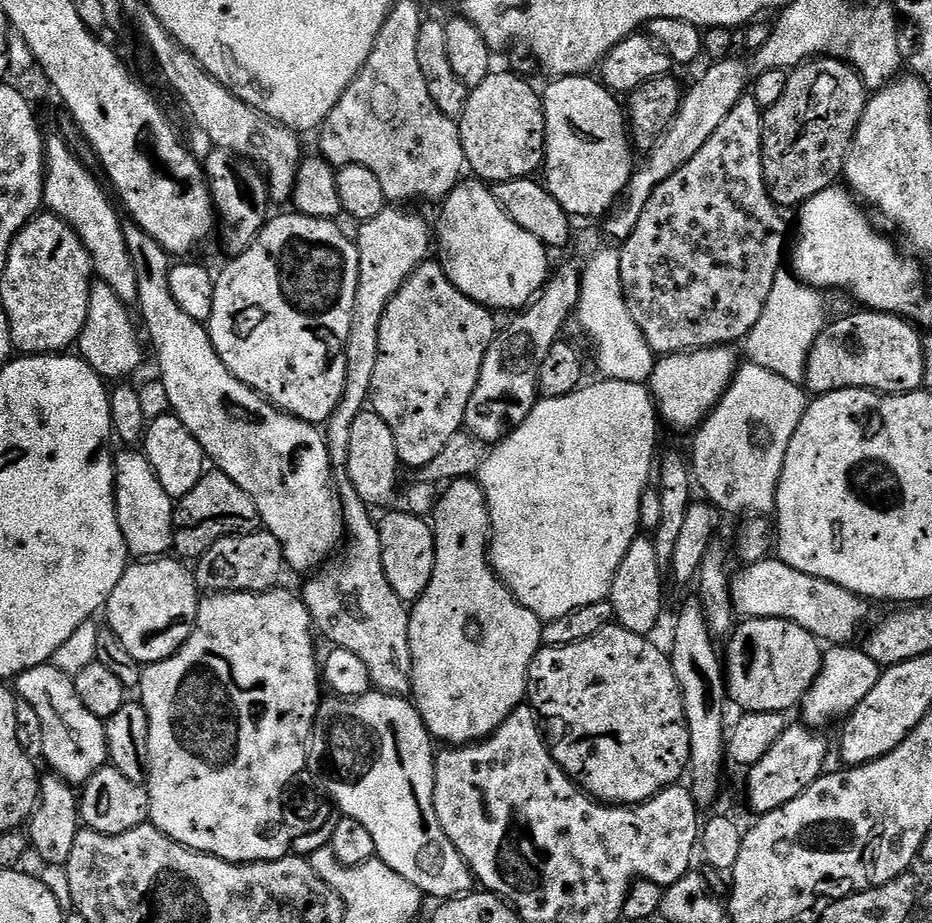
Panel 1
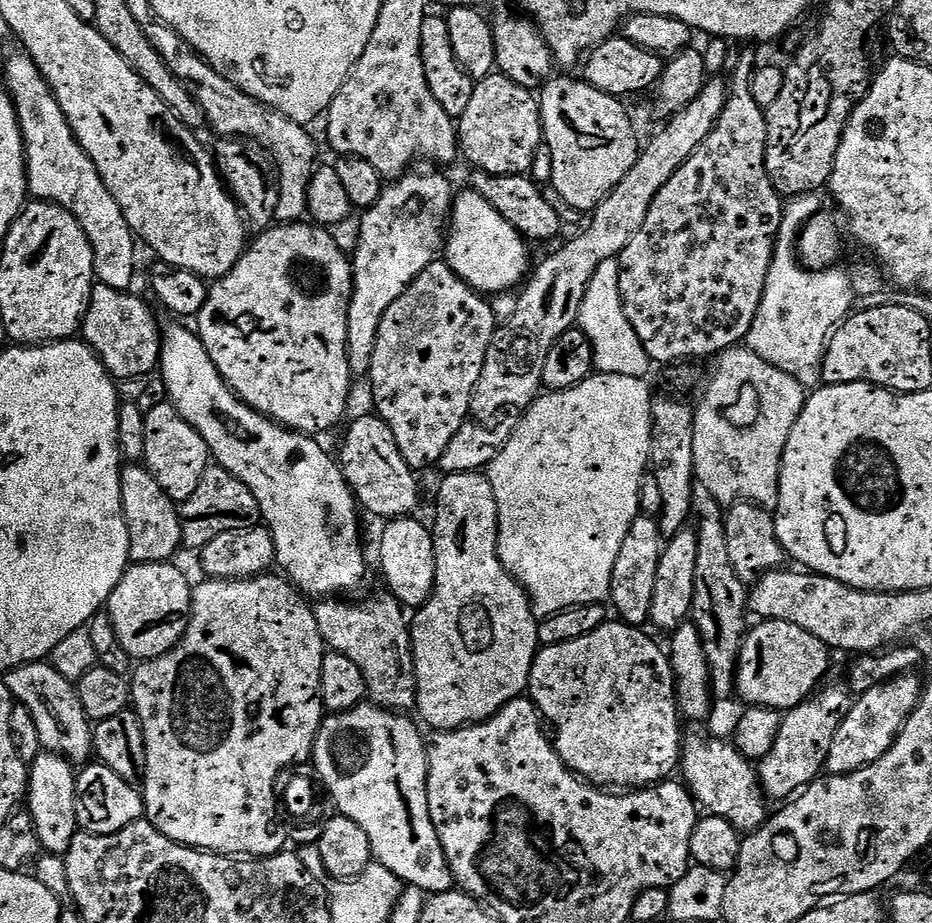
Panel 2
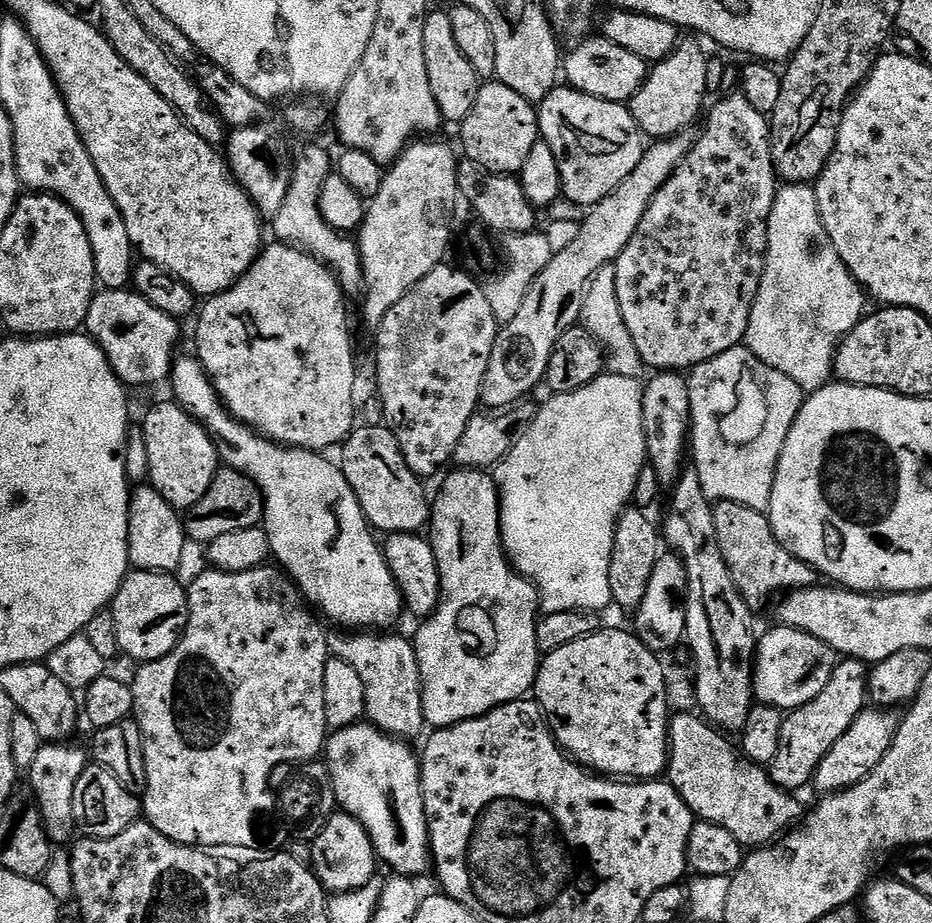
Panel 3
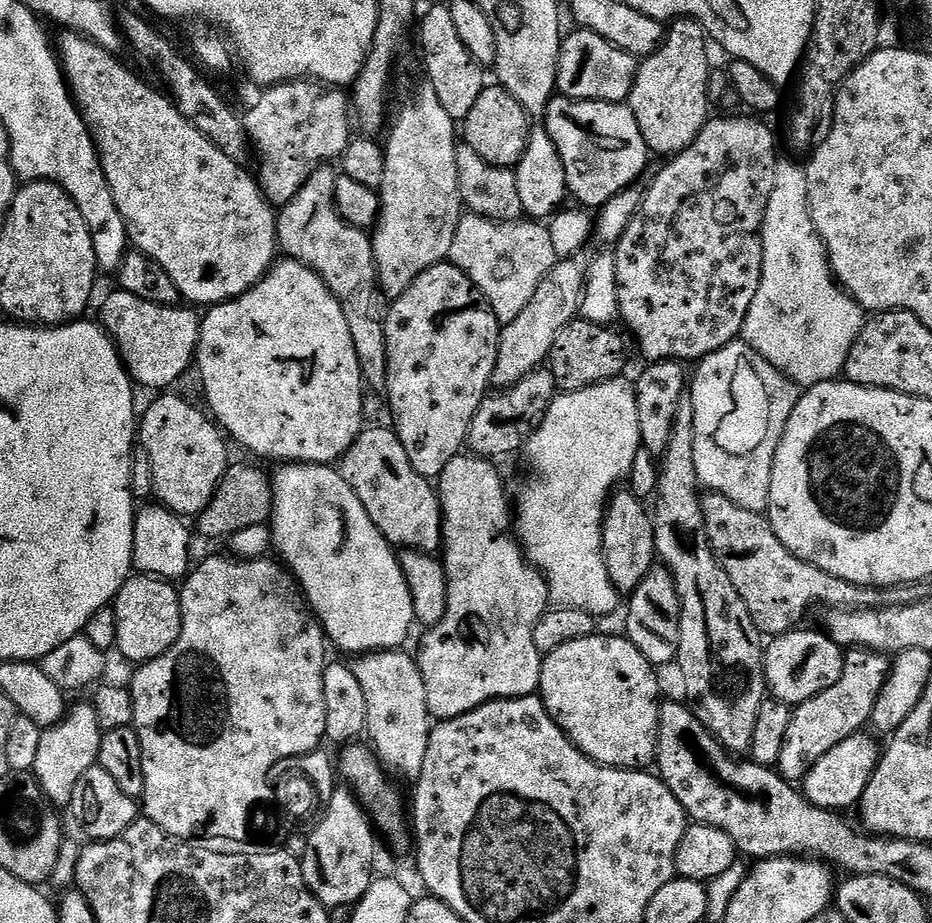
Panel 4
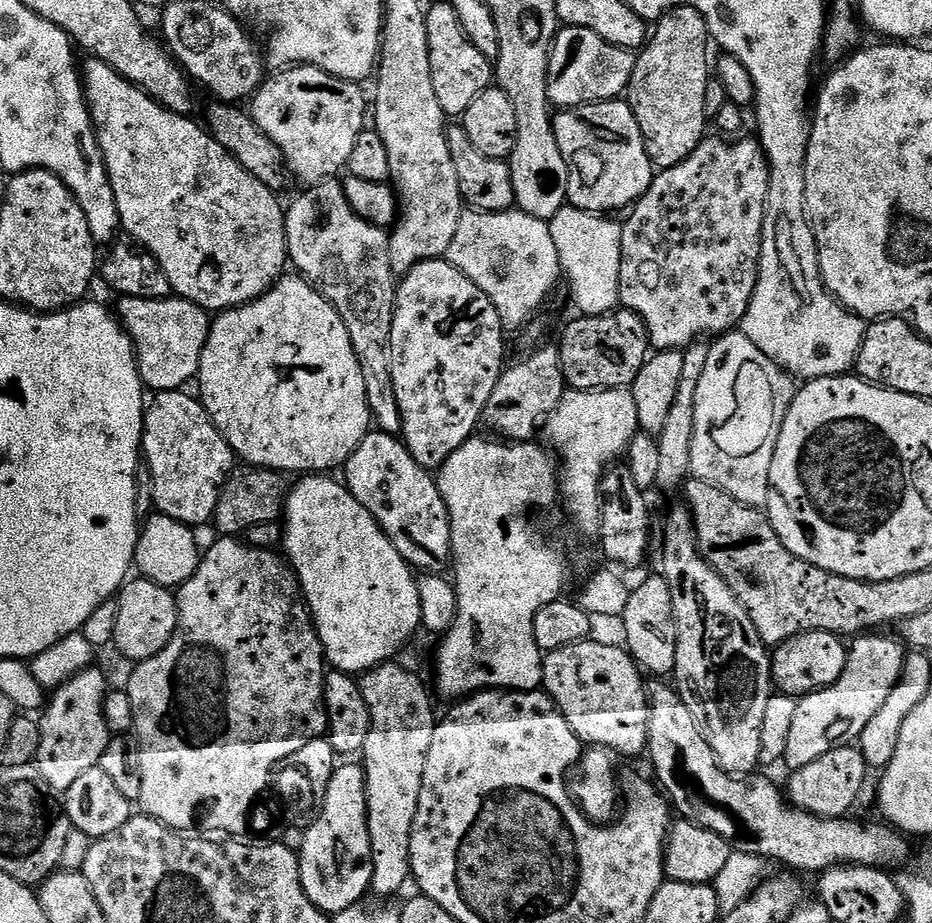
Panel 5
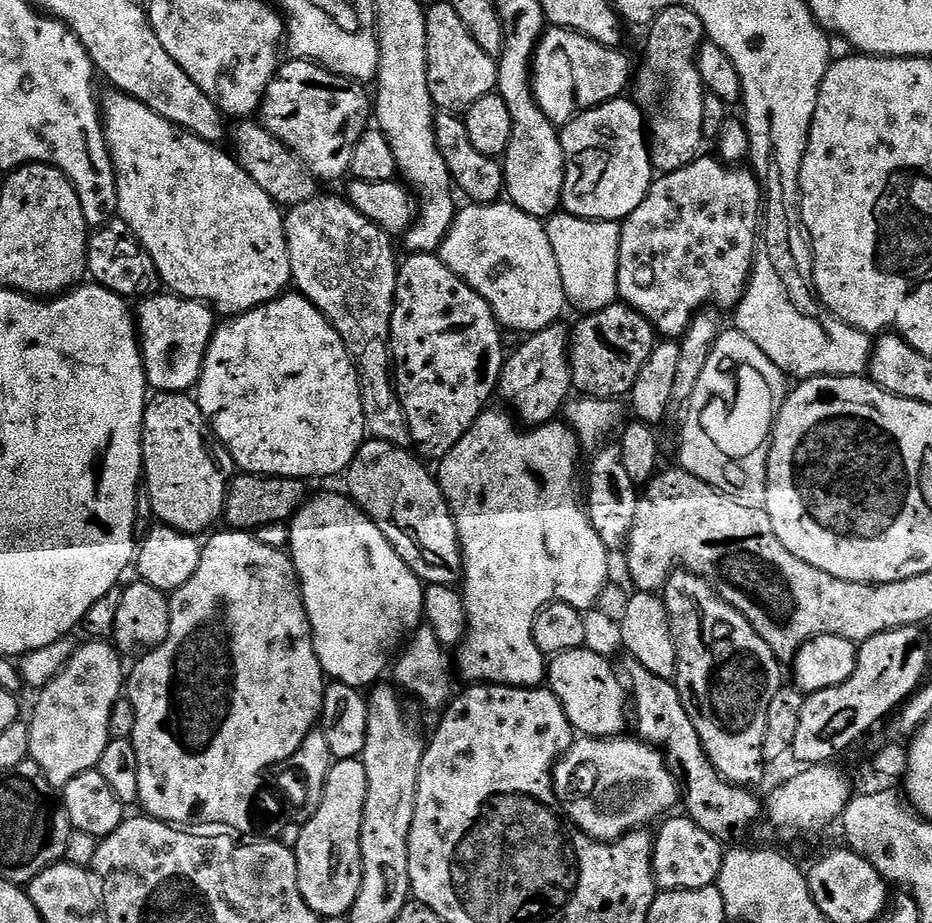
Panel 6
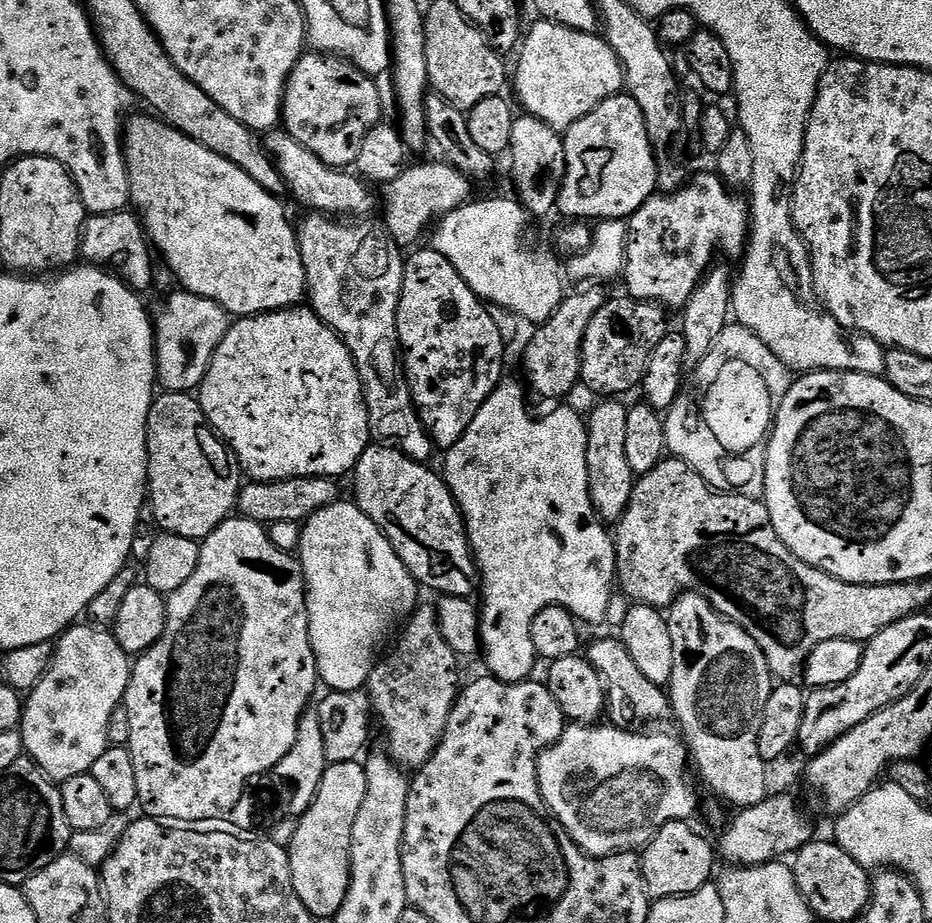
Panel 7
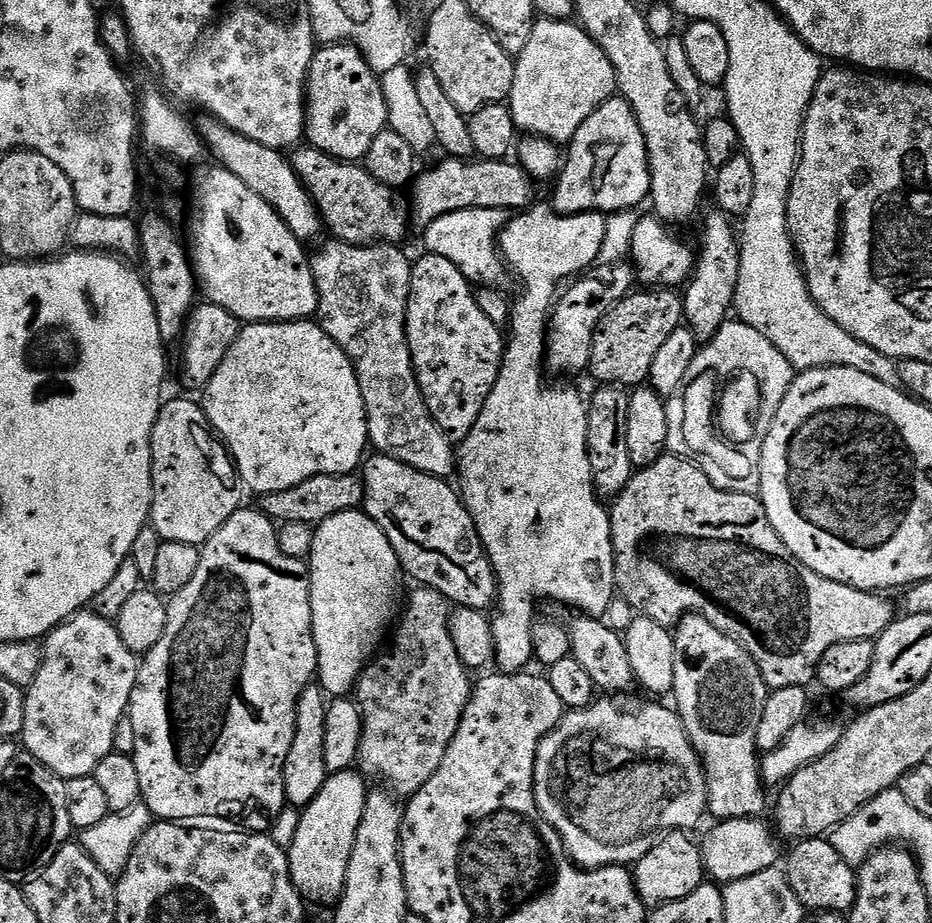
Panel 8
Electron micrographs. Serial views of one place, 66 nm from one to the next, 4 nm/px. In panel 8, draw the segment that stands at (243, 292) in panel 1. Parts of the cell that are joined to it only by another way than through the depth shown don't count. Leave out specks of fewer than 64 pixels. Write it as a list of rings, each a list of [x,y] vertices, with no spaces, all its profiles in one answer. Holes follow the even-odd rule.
[[[286,320],[271,324],[245,323],[236,336],[236,341],[230,346],[226,356],[222,358],[222,364],[218,366],[218,370],[214,370],[214,378],[210,378],[202,395],[204,395],[202,407],[204,413],[208,415],[208,423],[224,447],[228,449],[228,455],[232,457],[232,463],[236,465],[236,474],[241,485],[247,491],[249,488],[250,491],[257,492],[257,497],[263,498],[278,490],[290,490],[294,486],[322,474],[353,475],[365,459],[364,447],[367,449],[370,444],[368,415],[364,409],[364,399],[362,398],[362,390],[358,386],[356,371],[348,355],[334,342],[334,338],[330,338],[322,331],[319,323],[312,320]]]

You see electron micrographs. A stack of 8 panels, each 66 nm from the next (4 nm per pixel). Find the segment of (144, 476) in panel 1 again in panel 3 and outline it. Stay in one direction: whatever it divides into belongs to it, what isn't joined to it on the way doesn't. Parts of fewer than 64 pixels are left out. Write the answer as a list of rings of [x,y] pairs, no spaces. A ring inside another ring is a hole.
[[[140,486],[131,493],[128,501],[128,563],[137,572],[166,572],[175,573],[176,567],[184,560],[184,544],[186,533],[181,513],[158,494],[158,490],[151,486]]]

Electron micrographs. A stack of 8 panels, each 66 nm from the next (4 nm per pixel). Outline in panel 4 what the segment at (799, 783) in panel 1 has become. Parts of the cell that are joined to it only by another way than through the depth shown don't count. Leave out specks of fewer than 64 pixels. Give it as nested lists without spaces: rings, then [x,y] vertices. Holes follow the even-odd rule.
[[[869,648],[845,651],[842,678],[838,678],[830,690],[822,690],[822,694],[792,708],[790,727],[786,730],[786,742],[782,742],[782,758],[778,765],[783,780],[803,781],[822,754],[830,754],[838,742],[846,742],[846,738],[861,731],[865,727],[863,724],[871,721],[874,702],[878,702],[889,667],[890,660],[885,653],[871,652]]]

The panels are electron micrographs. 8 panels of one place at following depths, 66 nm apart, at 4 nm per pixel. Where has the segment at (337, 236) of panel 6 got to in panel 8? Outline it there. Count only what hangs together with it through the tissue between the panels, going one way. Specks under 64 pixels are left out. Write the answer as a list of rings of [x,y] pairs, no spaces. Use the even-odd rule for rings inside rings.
[[[335,238],[329,241],[329,244],[322,245],[310,256],[320,299],[318,323],[324,333],[334,338],[334,342],[348,355],[354,366],[358,386],[362,390],[364,409],[368,415],[368,438],[371,447],[377,453],[394,458],[414,470],[422,470],[426,474],[441,478],[451,477],[456,466],[454,444],[428,413],[428,407],[416,381],[416,371],[412,365],[412,355],[408,349],[404,329],[413,261],[407,260],[399,252],[399,247],[390,244],[361,246],[343,244]]]

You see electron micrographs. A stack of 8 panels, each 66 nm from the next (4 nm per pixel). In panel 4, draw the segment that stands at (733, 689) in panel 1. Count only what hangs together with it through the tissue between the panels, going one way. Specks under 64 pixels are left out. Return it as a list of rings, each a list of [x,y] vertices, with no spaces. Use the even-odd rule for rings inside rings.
[[[793,630],[775,637],[764,650],[764,681],[768,683],[771,699],[780,700],[789,706],[806,702],[810,698],[822,694],[822,690],[830,690],[830,686],[834,686],[834,682],[838,682],[838,678],[842,678],[844,669],[845,649],[841,648],[839,644],[835,644],[829,636],[825,636],[823,631],[800,631]]]

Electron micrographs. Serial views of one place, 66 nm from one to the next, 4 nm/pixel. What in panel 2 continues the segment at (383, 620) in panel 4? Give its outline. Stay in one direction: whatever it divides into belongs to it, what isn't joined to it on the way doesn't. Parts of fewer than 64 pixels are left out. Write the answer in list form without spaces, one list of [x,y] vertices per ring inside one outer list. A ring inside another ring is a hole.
[[[165,323],[162,328],[162,372],[164,368],[167,399],[178,410],[178,414],[182,414],[182,418],[186,418],[186,422],[190,422],[190,426],[194,426],[194,430],[202,434],[211,459],[219,467],[234,474],[234,478],[250,486],[254,498],[258,498],[263,523],[274,538],[279,571],[309,597],[336,598],[348,594],[344,592],[362,587],[368,576],[368,560],[364,557],[364,544],[360,541],[361,513],[358,511],[356,495],[346,482],[337,457],[333,453],[331,456],[316,441],[319,439],[294,432],[268,416],[255,412],[224,381],[199,335],[193,329],[191,332],[190,329],[183,328],[180,325],[183,323],[172,323],[176,324]]]

